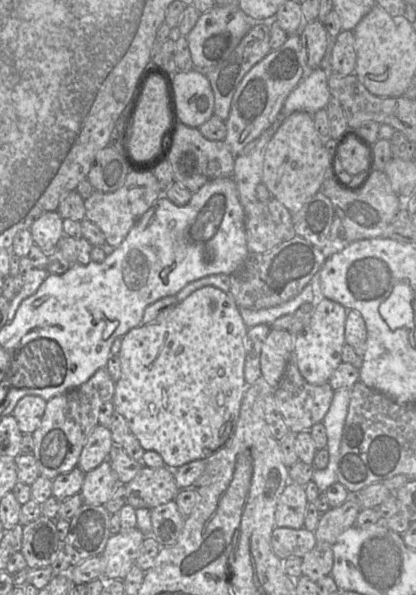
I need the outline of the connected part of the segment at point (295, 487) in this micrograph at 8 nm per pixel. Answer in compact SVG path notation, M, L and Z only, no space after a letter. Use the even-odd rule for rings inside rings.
M290 482L281 494L277 504L276 526L292 529L304 528L308 503L303 486Z

